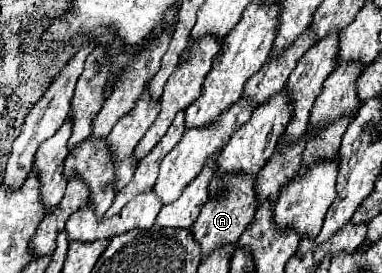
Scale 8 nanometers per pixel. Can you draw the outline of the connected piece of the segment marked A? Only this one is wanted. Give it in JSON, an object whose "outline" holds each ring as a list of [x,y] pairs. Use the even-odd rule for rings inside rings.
{"outline":[[[239,175],[239,177],[229,177],[229,179],[225,181],[225,193],[223,193],[223,197],[219,197],[219,201],[209,201],[209,203],[203,205],[199,219],[195,221],[195,225],[193,225],[193,229],[191,229],[195,241],[201,245],[201,257],[211,255],[211,253],[219,251],[219,249],[225,247],[225,245],[235,247],[235,243],[239,241],[241,233],[243,233],[243,231],[247,229],[247,225],[251,223],[251,217],[255,215],[255,209],[257,209],[253,185],[255,185],[255,181],[253,181],[251,177],[247,177],[247,175],[245,175],[245,177],[243,177],[243,175]],[[239,185],[243,185],[243,187],[241,187],[241,191],[243,191],[243,197],[241,197],[243,203],[239,203]]]}

